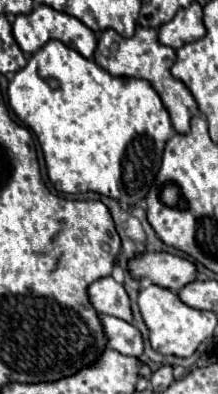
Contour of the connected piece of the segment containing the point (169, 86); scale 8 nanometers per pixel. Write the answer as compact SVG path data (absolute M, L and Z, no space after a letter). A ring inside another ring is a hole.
M137 27L133 37L121 37L117 31L107 29L101 37L99 37L99 45L95 51L95 63L99 67L103 67L107 73L115 75L115 77L135 77L135 79L145 79L151 83L151 87L157 91L157 95L161 97L165 109L169 111L173 129L181 135L187 135L189 131L189 121L191 117L199 115L199 107L193 99L193 95L189 93L189 89L171 75L171 65L175 63L175 51L167 45L159 43L157 31L155 29L147 29L147 27Z

